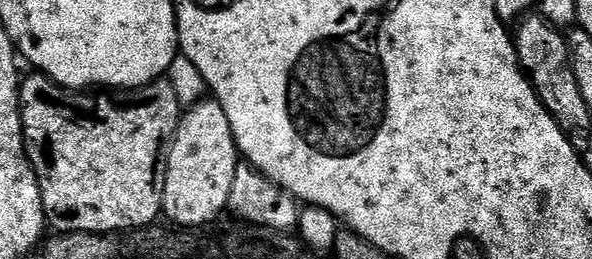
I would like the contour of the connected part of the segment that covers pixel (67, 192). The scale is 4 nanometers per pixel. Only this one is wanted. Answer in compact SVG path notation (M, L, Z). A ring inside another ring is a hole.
M31 75L22 82L19 91L19 110L23 116L23 141L27 144L27 157L31 160L31 167L35 170L35 177L39 181L39 190L43 200L43 213L47 216L48 226L60 234L69 233L102 233L120 235L128 231L144 230L147 226L154 226L160 220L163 211L163 192L165 191L165 175L167 174L167 150L171 148L171 141L179 126L181 106L173 87L160 79L142 85L140 89L126 91L72 91L63 89L56 81L50 81L42 75Z

